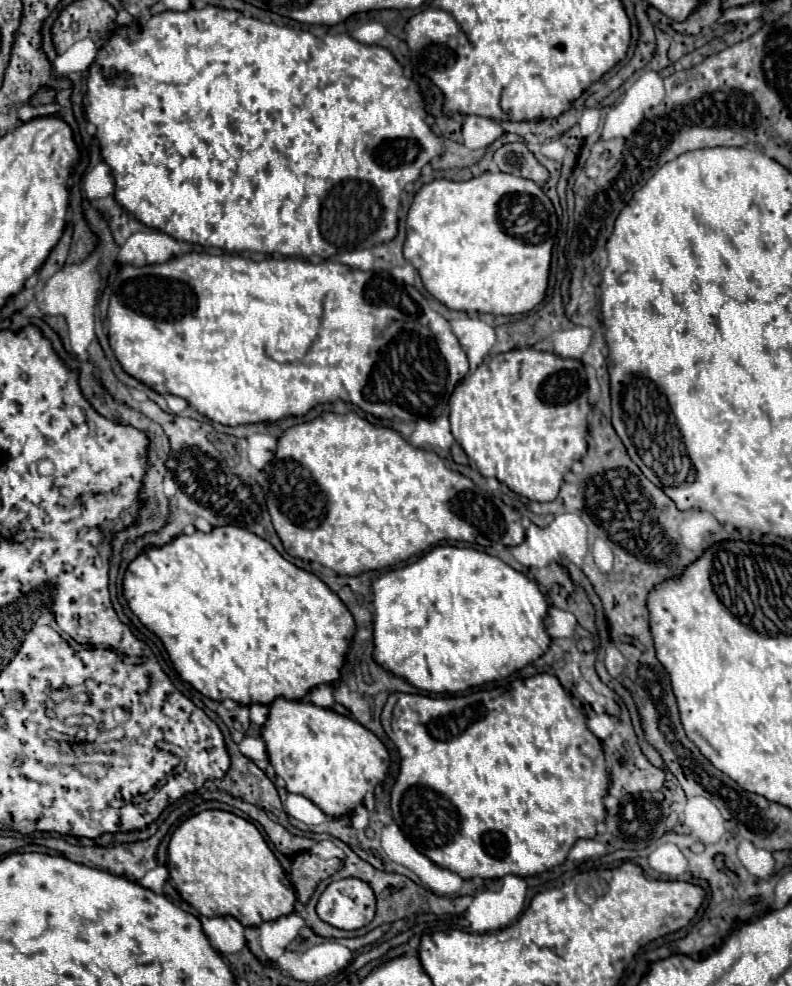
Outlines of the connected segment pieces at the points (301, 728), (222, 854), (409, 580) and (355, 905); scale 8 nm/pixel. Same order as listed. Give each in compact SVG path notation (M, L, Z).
M276 698L270 704L268 720L262 728L268 746L268 760L276 776L286 782L288 792L302 792L326 816L346 816L364 802L368 790L380 786L390 768L386 746L362 724L318 708L310 702Z
M204 810L188 818L180 828L176 828L168 846L168 870L170 880L180 896L188 904L192 904L202 916L232 916L242 926L260 926L262 922L272 922L294 912L294 886L282 870L278 858L272 854L258 828L232 812Z
M436 546L426 556L418 558L416 562L378 576L372 584L372 592L374 592L374 658L376 662L380 662L388 672L406 678L412 686L426 690L430 694L456 694L456 692L464 692L466 688L482 686L486 682L500 682L512 676L514 672L526 668L534 660L538 660L538 656L542 656L542 652L550 648L552 638L548 636L546 624L544 624L550 604L548 604L548 598L538 590L538 584L528 580L522 572L516 572L514 568L504 564L500 558L474 550L474 548Z
M354 878L332 882L322 892L316 912L324 922L340 930L362 928L370 924L376 914L374 890L364 880Z

